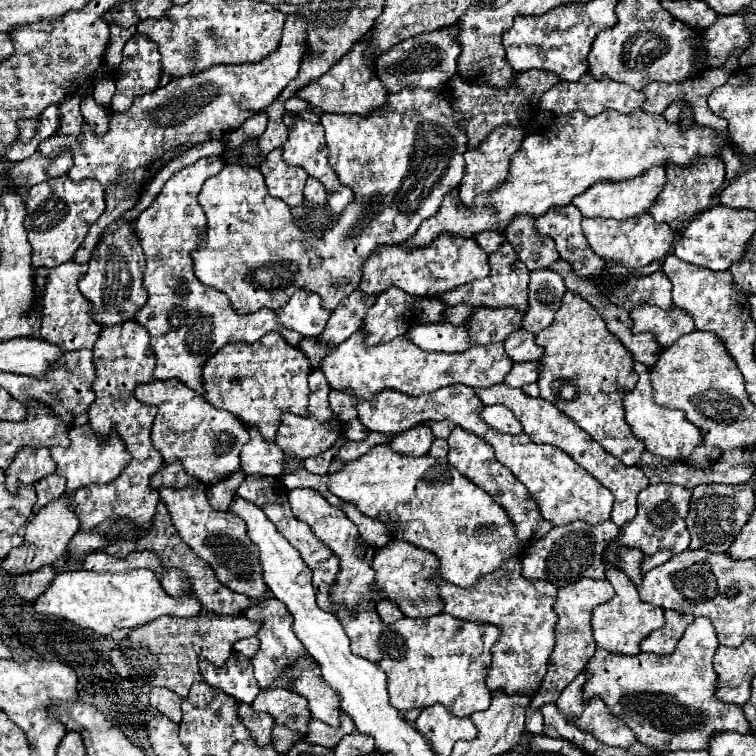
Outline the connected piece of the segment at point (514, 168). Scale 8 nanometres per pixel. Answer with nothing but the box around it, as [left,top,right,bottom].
[405,110,743,248]

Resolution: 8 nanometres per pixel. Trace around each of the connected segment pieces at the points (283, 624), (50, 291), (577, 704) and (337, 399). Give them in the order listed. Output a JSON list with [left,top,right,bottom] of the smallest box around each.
[[245,596,307,688],[41,260,101,350],[557,672,637,748],[329,390,357,422]]

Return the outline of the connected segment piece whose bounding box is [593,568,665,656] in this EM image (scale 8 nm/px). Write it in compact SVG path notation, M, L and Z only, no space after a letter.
M607 568L605 578L613 584L615 588L615 596L597 606L593 610L593 638L597 642L599 650L607 650L613 654L623 654L623 656L635 656L639 654L639 644L645 636L649 636L653 630L663 628L665 620L663 620L663 610L647 604L639 598L633 582L629 580L629 576L625 576L625 572L621 572L619 568Z

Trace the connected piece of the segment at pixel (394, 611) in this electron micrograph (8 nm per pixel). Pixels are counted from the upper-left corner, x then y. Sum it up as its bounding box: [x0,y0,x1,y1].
[377,600,403,624]

